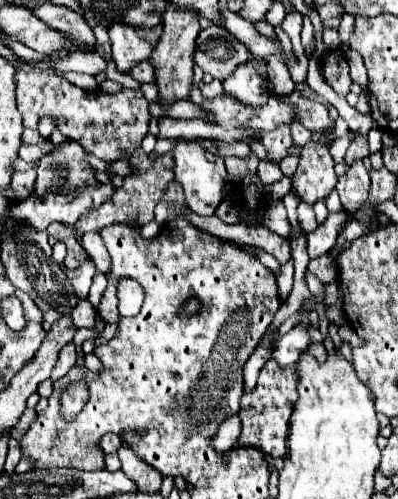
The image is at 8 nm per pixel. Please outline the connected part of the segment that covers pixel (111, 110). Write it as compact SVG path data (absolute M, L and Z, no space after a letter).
M16 72L16 98L18 106L24 112L56 118L56 126L66 138L80 142L88 152L106 162L120 160L118 150L134 150L148 134L148 100L142 96L140 90L124 88L118 94L102 94L94 90L88 94L54 74Z

